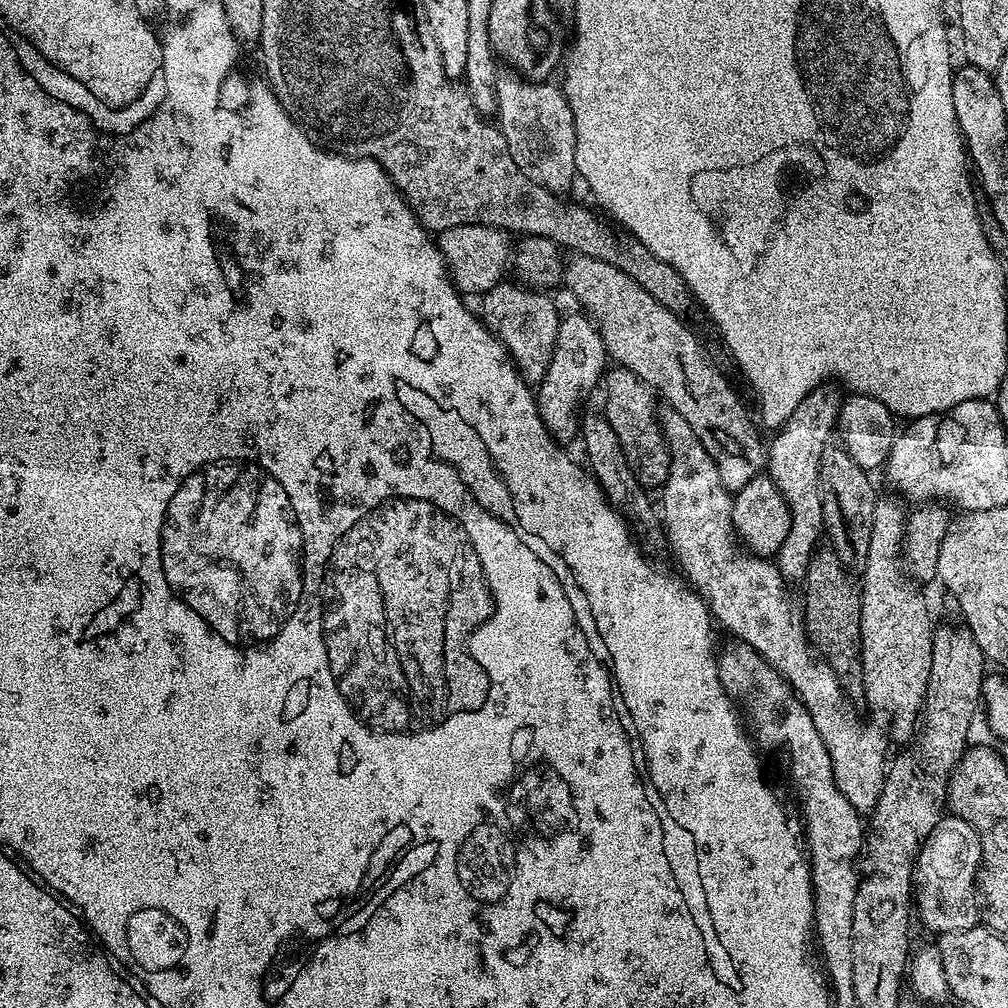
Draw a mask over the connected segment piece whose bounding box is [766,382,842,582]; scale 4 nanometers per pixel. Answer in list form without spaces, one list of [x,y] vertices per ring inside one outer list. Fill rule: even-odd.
[[[825,382],[818,385],[814,390],[810,390],[810,394],[806,394],[806,398],[802,398],[802,402],[798,402],[798,406],[794,406],[794,410],[790,414],[790,418],[786,423],[780,425],[776,436],[766,448],[766,472],[772,477],[774,483],[778,486],[778,490],[782,494],[782,498],[786,498],[788,509],[790,510],[790,518],[792,525],[790,532],[786,534],[786,542],[782,542],[780,551],[776,553],[774,560],[778,565],[785,581],[796,582],[803,581],[804,576],[808,572],[808,564],[812,560],[812,554],[818,547],[818,541],[821,539],[822,529],[824,527],[824,499],[820,493],[820,467],[822,466],[822,452],[830,445],[834,433],[838,428],[840,419],[840,406],[842,403],[841,389],[832,382]]]

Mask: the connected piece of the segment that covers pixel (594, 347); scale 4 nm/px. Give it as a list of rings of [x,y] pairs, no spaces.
[[[576,310],[573,316],[565,315],[558,326],[549,368],[538,383],[538,391],[535,393],[536,406],[540,409],[542,422],[548,427],[548,433],[555,436],[557,441],[568,442],[564,440],[572,440],[575,436],[577,439],[582,428],[580,403],[599,380],[601,383],[609,364],[608,351],[602,342],[600,331],[592,322],[592,317],[580,310]]]

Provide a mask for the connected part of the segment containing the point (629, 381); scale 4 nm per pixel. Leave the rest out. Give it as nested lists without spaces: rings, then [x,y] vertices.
[[[613,367],[607,373],[606,384],[607,380],[608,397],[604,400],[602,414],[610,422],[614,434],[618,436],[618,442],[626,454],[628,465],[635,472],[641,486],[646,490],[659,489],[668,477],[671,452],[661,428],[661,417],[658,415],[658,409],[656,410],[657,393],[628,368]]]

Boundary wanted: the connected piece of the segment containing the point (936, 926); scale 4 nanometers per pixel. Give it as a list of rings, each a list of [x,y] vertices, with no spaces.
[[[955,814],[945,815],[934,826],[932,833],[924,839],[918,853],[918,918],[935,934],[970,930],[982,920],[982,908],[978,903],[978,873],[984,851],[980,835],[972,824],[967,824]]]

